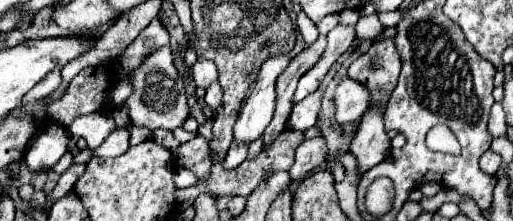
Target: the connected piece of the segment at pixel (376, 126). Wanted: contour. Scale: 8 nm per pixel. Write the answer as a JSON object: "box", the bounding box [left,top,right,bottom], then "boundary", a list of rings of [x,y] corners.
{"box":[351,107,391,177],"boundary":[[[373,107],[363,115],[359,131],[351,139],[351,153],[357,159],[359,177],[383,159],[387,159],[389,149],[391,141],[383,127],[383,111],[379,111],[379,107]]]}

